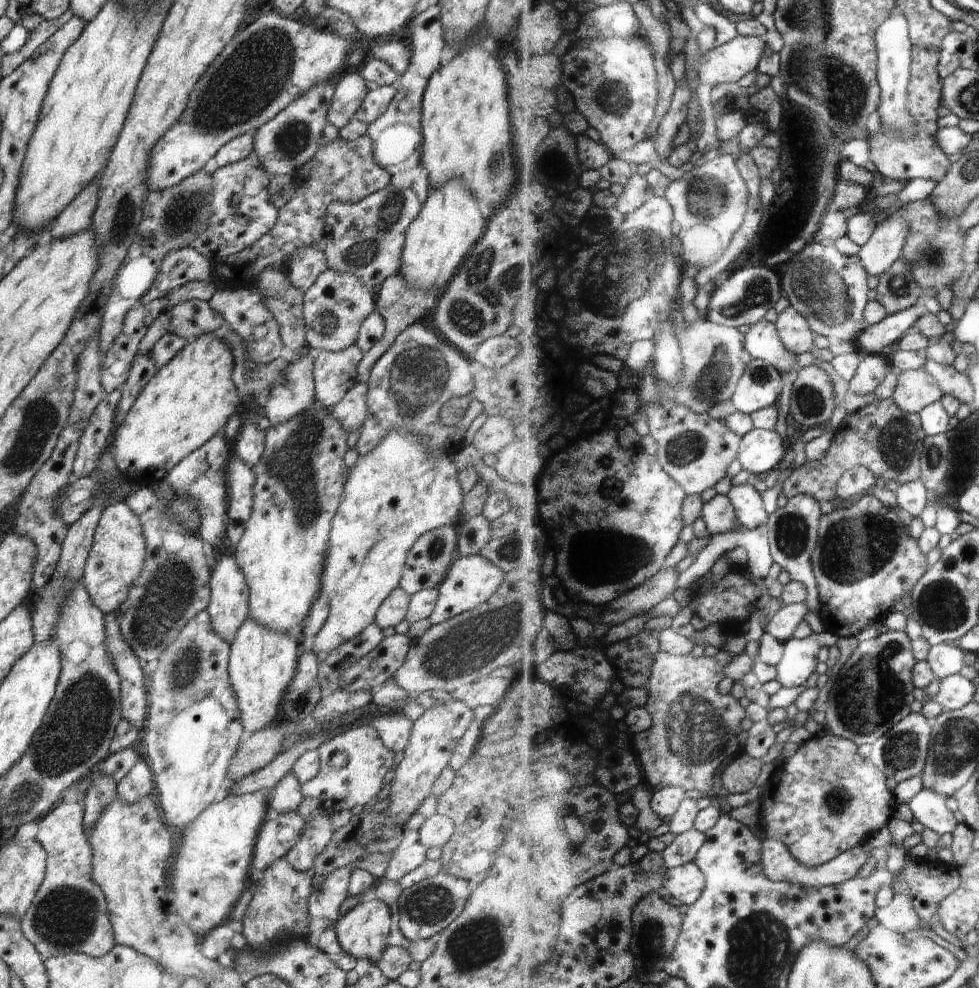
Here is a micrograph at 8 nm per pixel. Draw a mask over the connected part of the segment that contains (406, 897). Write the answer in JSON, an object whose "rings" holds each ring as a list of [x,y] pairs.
{"rings":[[[440,872],[432,878],[402,889],[396,906],[399,908],[399,928],[412,943],[438,936],[457,916],[462,914],[472,885],[464,879]]]}

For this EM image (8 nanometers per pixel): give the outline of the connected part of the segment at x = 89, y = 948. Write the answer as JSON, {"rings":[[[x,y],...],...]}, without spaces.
{"rings":[[[82,802],[55,805],[37,822],[35,839],[46,851],[45,877],[21,921],[23,935],[36,947],[42,960],[64,956],[68,953],[84,953],[86,956],[100,959],[115,946],[115,936],[107,911],[107,902],[102,889],[92,880],[93,850],[90,848],[83,829]]]}

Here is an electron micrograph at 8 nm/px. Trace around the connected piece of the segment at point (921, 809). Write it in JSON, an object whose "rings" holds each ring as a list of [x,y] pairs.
{"rings":[[[924,789],[909,802],[914,821],[935,830],[940,835],[954,834],[960,826],[956,814],[948,808],[946,797],[932,789]]]}

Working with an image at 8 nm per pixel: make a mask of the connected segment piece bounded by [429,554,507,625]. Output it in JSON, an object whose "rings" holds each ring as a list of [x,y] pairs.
{"rings":[[[482,555],[469,557],[456,556],[449,566],[445,579],[436,587],[437,601],[430,617],[430,624],[437,625],[476,608],[485,603],[498,590],[507,577],[495,564],[486,560]]]}

